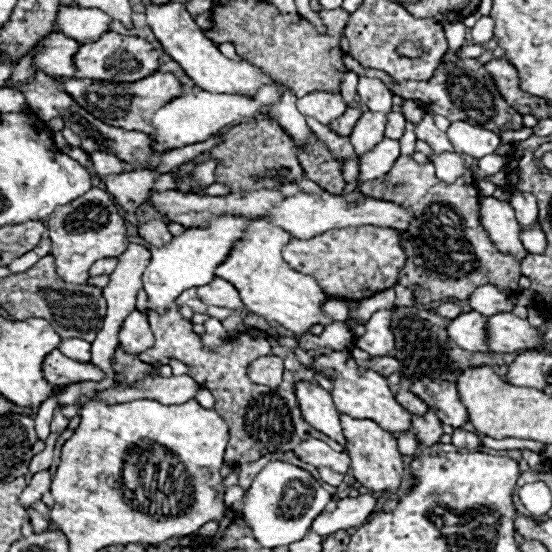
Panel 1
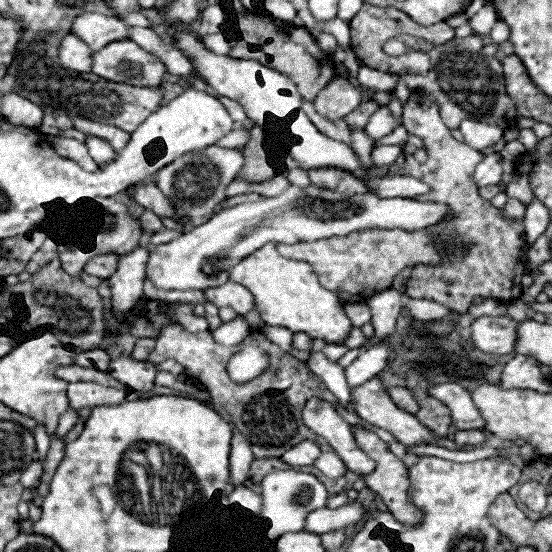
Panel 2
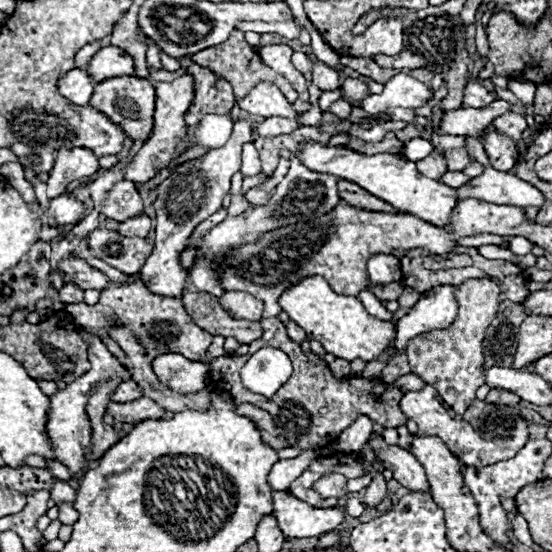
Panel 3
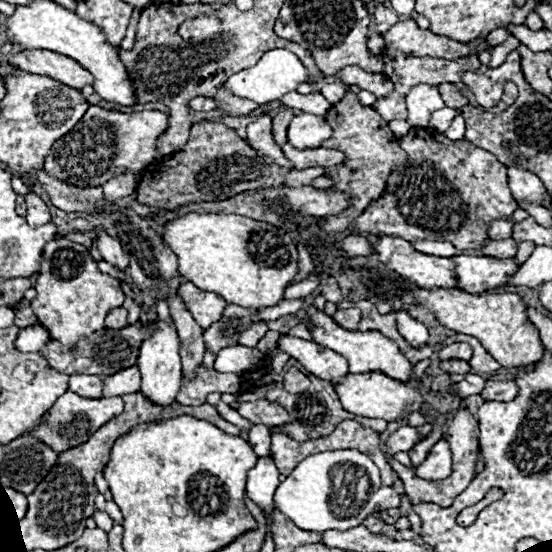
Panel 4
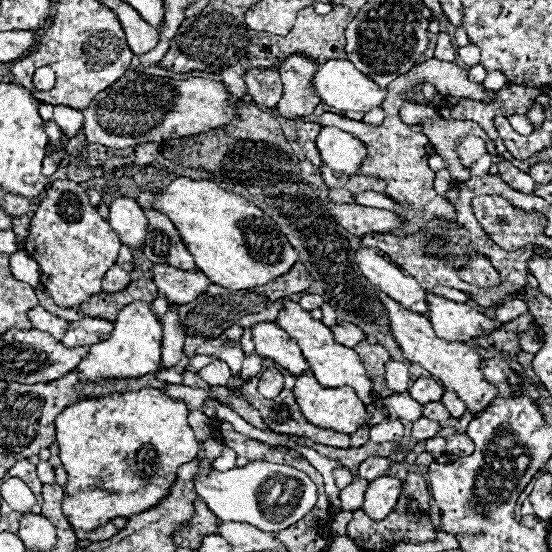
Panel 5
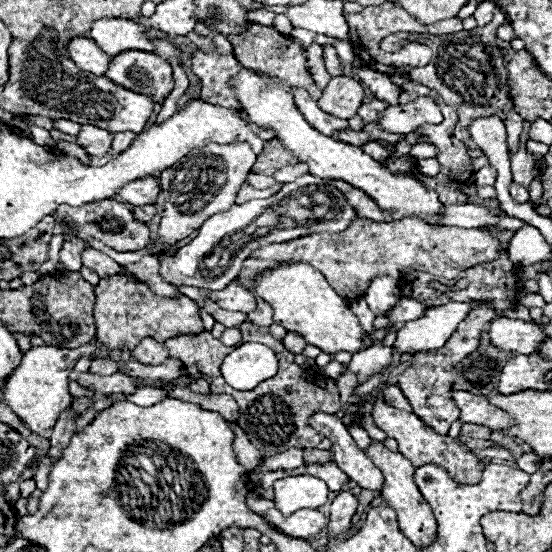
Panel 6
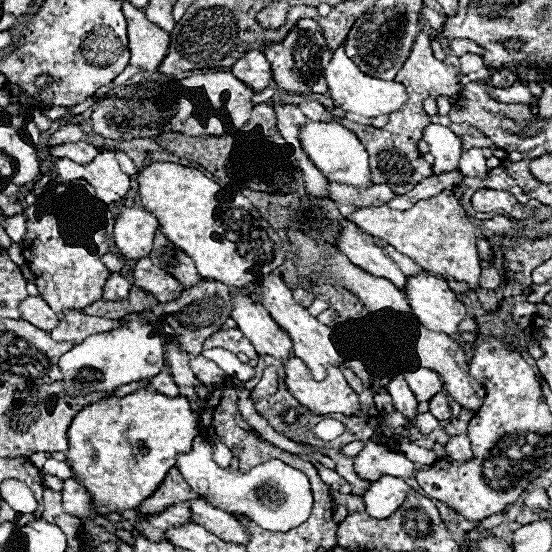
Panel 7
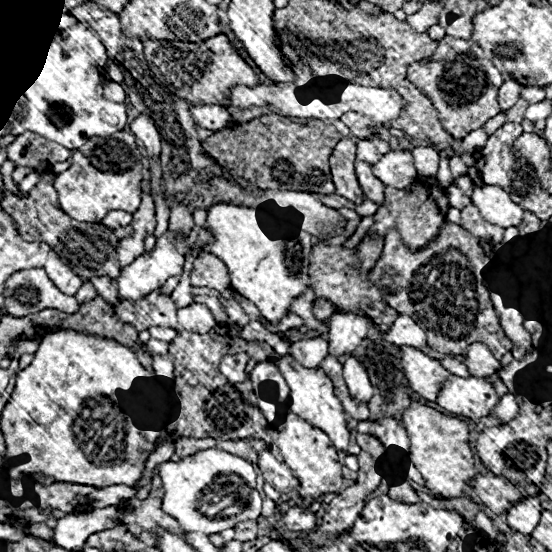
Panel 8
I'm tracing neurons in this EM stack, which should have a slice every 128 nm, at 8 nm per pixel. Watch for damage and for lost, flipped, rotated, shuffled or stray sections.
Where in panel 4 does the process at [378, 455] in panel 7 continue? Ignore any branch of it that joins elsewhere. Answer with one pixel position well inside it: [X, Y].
[404, 439]

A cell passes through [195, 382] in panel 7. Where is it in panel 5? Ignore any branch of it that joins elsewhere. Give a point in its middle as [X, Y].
[173, 337]

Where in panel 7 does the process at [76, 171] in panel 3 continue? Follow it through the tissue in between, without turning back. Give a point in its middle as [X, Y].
[135, 229]

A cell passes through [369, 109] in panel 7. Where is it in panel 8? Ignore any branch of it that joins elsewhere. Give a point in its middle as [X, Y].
[382, 106]

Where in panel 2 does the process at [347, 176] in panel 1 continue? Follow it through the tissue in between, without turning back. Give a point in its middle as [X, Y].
[361, 144]

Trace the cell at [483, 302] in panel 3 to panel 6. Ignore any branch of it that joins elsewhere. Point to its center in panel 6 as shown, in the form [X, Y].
[428, 383]

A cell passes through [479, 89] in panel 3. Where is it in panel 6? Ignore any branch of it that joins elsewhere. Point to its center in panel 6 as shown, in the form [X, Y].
[490, 135]

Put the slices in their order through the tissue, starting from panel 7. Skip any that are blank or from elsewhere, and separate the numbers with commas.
7, 5, 4, 8, 1, 2, 6, 3

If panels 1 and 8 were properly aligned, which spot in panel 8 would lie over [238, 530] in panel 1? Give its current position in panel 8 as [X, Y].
[163, 506]

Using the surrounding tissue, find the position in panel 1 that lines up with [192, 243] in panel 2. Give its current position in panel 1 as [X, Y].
[192, 243]

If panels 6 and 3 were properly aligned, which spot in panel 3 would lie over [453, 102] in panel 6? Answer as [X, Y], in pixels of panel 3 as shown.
[428, 79]

